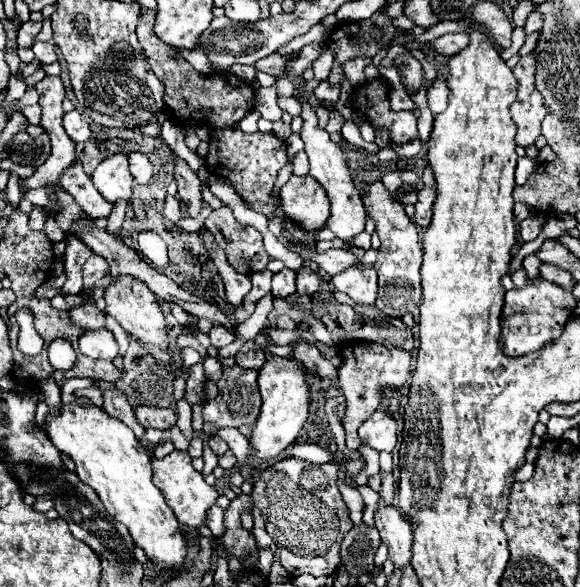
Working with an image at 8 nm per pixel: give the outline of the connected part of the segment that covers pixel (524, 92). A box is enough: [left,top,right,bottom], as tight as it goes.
[511,54,547,148]

